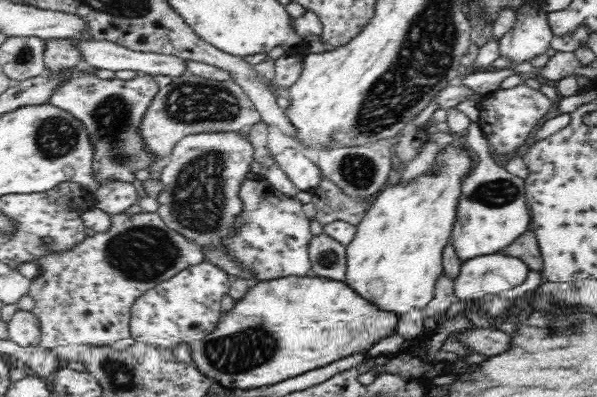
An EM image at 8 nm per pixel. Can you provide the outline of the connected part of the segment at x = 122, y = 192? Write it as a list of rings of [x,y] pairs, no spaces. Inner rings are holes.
[[[115,180],[97,187],[92,195],[94,208],[101,209],[110,216],[124,213],[139,201],[138,191],[132,183]]]

